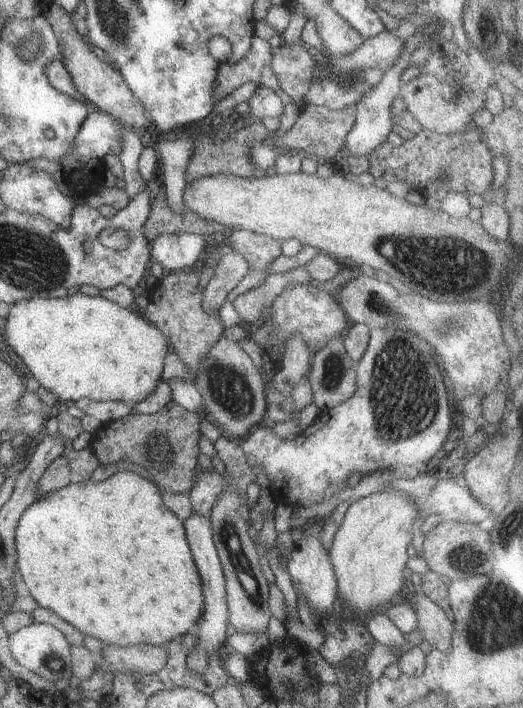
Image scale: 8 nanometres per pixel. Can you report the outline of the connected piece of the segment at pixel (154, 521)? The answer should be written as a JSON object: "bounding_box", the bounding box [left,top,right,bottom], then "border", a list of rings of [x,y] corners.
{"bounding_box":[15,471,204,647],"border":[[[124,471],[112,474],[104,481],[92,482],[76,479],[70,485],[42,494],[34,500],[18,520],[15,531],[15,550],[17,553],[17,570],[24,584],[28,588],[29,596],[32,596],[43,607],[56,612],[62,620],[74,626],[82,635],[94,637],[104,644],[112,644],[120,647],[132,647],[134,645],[164,646],[178,636],[184,636],[191,632],[200,622],[204,614],[204,588],[202,578],[198,574],[192,552],[186,541],[183,521],[166,508],[162,501],[159,488],[148,479],[142,478],[134,472]]]}

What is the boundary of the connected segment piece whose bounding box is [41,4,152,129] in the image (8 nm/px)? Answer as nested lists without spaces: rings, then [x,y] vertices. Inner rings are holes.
[[[52,4],[50,8],[41,10],[43,18],[50,22],[50,26],[58,36],[62,60],[66,70],[76,86],[76,90],[90,102],[94,108],[110,114],[114,119],[131,128],[152,129],[152,123],[144,109],[143,103],[134,96],[126,85],[124,78],[118,70],[114,69],[106,60],[102,61],[90,48],[88,41],[78,34],[75,28],[75,17],[71,16],[58,4]]]

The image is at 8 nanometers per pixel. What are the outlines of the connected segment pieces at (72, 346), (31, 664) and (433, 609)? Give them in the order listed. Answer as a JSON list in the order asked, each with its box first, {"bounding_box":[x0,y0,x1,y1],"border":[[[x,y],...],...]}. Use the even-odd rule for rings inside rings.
[{"bounding_box":[1,290,169,407],"border":[[[78,290],[60,298],[20,300],[11,306],[6,323],[1,327],[11,351],[22,359],[40,386],[56,394],[58,402],[63,403],[88,399],[118,401],[134,407],[156,390],[169,351],[162,330],[146,321],[138,310],[121,308],[100,295],[86,296]]]},{"bounding_box":[8,623,73,683],"border":[[[33,623],[16,633],[10,634],[8,638],[12,658],[22,667],[34,674],[55,683],[60,680],[71,680],[73,671],[71,668],[71,645],[67,642],[64,634],[50,626],[50,624]]]},{"bounding_box":[416,595,454,653],"border":[[[425,595],[416,596],[417,620],[419,623],[416,639],[424,639],[434,648],[448,653],[453,642],[454,626],[446,612]]]}]

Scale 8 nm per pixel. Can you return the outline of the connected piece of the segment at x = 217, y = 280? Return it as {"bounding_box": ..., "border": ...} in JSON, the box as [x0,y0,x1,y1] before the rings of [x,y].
{"bounding_box":[203,240,249,312],"border":[[[221,240],[220,260],[214,275],[203,290],[204,312],[220,311],[228,294],[247,276],[249,265],[246,258],[236,253]]]}

